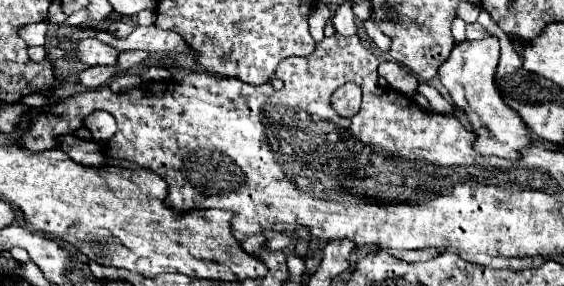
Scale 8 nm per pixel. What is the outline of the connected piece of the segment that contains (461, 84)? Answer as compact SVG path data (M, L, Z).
M487 33L479 41L461 41L451 49L451 55L439 65L439 79L447 87L453 105L469 115L477 131L477 151L481 155L499 155L515 159L517 151L529 147L529 129L521 123L521 117L509 109L497 87L495 87L495 67L499 63L499 37Z

